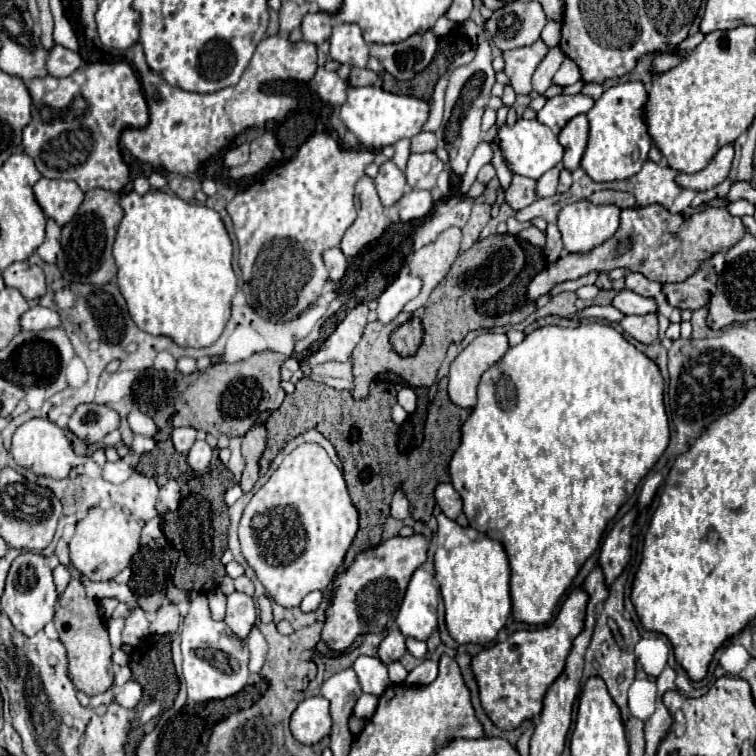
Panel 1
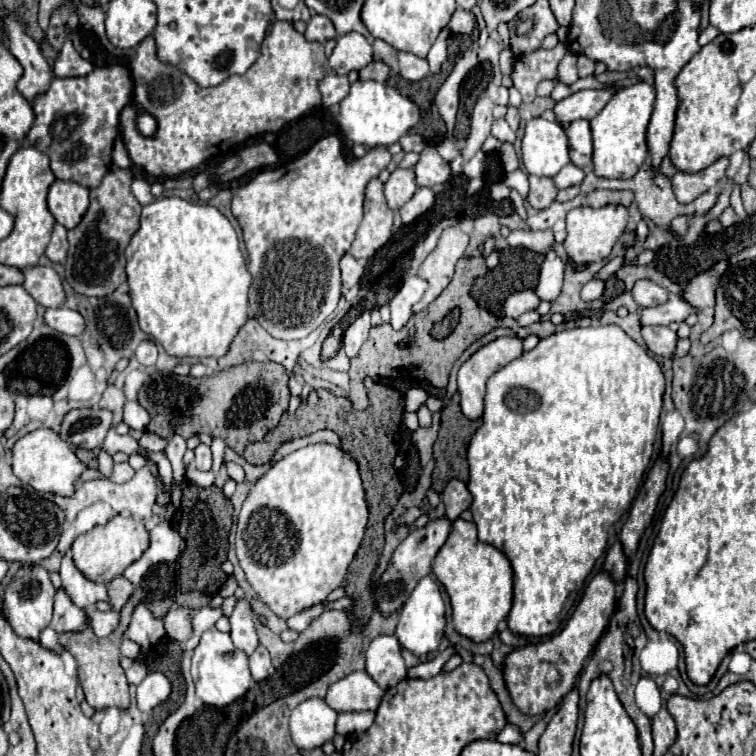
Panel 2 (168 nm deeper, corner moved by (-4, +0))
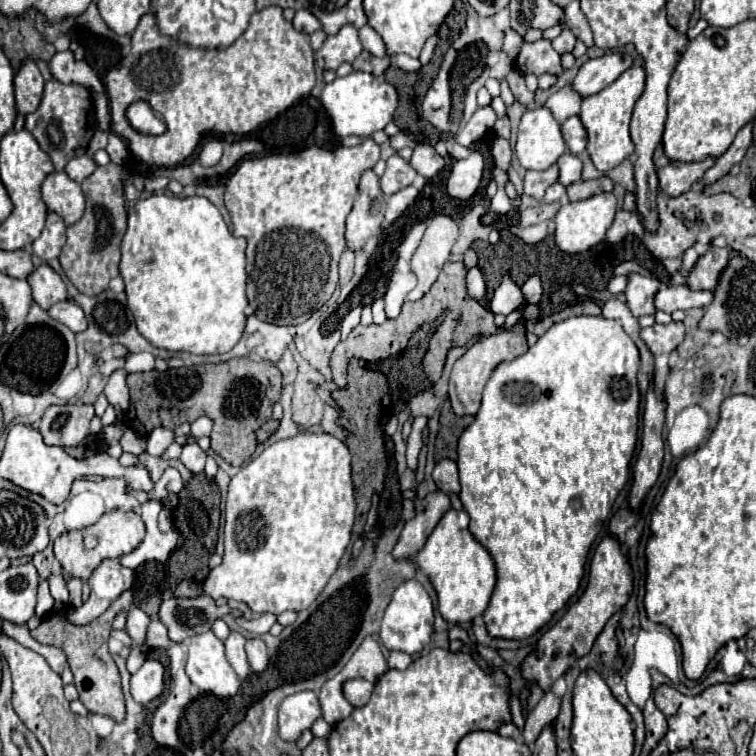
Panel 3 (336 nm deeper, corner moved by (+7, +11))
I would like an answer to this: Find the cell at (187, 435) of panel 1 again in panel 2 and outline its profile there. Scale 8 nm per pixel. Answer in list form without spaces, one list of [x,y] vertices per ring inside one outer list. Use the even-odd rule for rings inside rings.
[[[174,434],[172,440],[168,442],[168,448],[164,450],[164,454],[174,468],[174,480],[176,482],[180,482],[184,478],[184,464],[182,464],[184,452],[186,452],[186,438],[182,438],[180,434]]]

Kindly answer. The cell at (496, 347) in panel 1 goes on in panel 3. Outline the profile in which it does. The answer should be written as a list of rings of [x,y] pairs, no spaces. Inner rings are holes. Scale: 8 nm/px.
[[[517,321],[511,331],[501,331],[501,333],[495,333],[495,335],[475,343],[459,361],[455,361],[451,377],[449,377],[449,401],[451,401],[451,405],[481,405],[483,387],[489,381],[495,367],[503,361],[517,359],[519,355],[523,355],[529,349],[525,335],[527,335],[525,321]]]

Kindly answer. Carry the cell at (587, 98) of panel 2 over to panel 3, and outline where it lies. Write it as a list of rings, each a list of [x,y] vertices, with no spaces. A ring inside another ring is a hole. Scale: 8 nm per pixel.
[[[605,53],[597,59],[589,59],[579,69],[573,81],[573,89],[581,97],[599,93],[603,87],[613,83],[631,65],[633,65],[633,59],[627,53]]]

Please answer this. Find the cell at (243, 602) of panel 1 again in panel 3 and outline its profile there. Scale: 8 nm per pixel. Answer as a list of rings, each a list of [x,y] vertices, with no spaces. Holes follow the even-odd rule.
[[[231,631],[229,639],[225,641],[225,649],[227,649],[227,659],[229,659],[231,667],[235,669],[239,679],[245,681],[251,675],[251,667],[247,663],[247,655],[245,655],[245,637],[241,633]]]

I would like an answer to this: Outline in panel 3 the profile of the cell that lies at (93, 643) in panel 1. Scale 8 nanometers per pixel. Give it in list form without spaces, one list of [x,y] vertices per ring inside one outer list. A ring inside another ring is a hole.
[[[123,593],[103,615],[101,615],[101,623],[93,621],[89,625],[81,625],[81,627],[71,627],[71,623],[67,623],[63,613],[55,613],[51,617],[47,617],[37,629],[31,631],[31,637],[43,645],[53,645],[65,651],[67,661],[71,665],[71,671],[75,675],[75,687],[79,691],[79,701],[87,707],[89,713],[97,713],[97,715],[107,715],[113,721],[123,721],[125,719],[125,701],[121,695],[121,675],[117,671],[117,665],[111,657],[111,653],[107,651],[107,639],[109,639],[109,631],[111,631],[111,623],[113,617],[119,611],[129,611],[129,607],[133,605],[133,593]]]

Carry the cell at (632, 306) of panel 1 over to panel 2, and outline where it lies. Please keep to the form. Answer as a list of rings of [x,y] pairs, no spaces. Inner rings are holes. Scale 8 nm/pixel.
[[[678,294],[674,296],[674,300],[668,300],[660,306],[654,308],[642,308],[640,310],[640,322],[642,324],[660,324],[660,326],[668,326],[670,322],[684,322],[688,314],[692,314],[694,308]]]

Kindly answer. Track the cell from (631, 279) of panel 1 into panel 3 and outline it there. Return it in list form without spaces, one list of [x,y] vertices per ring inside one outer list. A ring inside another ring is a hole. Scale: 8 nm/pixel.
[[[629,275],[629,285],[625,289],[627,305],[633,315],[653,315],[655,313],[655,295],[661,289],[661,283],[653,277],[643,277],[643,275]]]

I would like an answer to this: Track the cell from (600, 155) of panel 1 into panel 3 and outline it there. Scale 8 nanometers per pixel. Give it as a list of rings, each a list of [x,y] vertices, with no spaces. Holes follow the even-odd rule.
[[[633,65],[625,73],[621,73],[611,85],[607,85],[605,89],[601,89],[595,95],[585,97],[581,103],[579,117],[589,135],[587,151],[593,159],[595,167],[603,173],[617,167],[621,161],[629,159],[629,155],[633,153],[633,141],[629,137],[629,121],[631,121],[633,105],[641,97],[643,87],[645,87],[645,69]]]

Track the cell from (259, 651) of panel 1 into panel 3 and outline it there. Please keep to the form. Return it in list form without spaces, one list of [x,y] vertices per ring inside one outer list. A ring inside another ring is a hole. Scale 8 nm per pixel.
[[[255,637],[255,639],[249,639],[247,641],[247,657],[249,657],[249,665],[255,673],[261,673],[267,669],[269,665],[269,655],[267,655],[267,647],[265,643]]]

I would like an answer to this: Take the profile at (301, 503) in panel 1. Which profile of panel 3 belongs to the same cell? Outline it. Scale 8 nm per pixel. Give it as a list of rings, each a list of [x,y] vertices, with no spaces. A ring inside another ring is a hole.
[[[297,433],[295,437],[281,439],[273,445],[269,445],[261,455],[257,455],[253,461],[243,465],[239,473],[231,479],[229,483],[229,495],[227,495],[227,505],[225,505],[225,555],[223,563],[207,575],[203,589],[207,595],[213,599],[217,597],[227,597],[235,599],[239,603],[245,603],[251,611],[255,613],[273,613],[279,615],[283,611],[303,611],[307,609],[317,595],[323,591],[331,575],[337,571],[341,557],[345,555],[349,543],[351,543],[351,527],[355,521],[355,495],[353,495],[353,483],[351,483],[351,453],[343,441],[329,433]]]

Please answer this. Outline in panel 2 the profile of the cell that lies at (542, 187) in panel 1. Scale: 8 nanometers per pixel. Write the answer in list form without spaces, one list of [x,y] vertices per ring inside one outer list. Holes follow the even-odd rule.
[[[566,164],[552,180],[554,180],[556,188],[568,188],[568,186],[580,184],[584,180],[584,170],[576,168],[574,164]]]

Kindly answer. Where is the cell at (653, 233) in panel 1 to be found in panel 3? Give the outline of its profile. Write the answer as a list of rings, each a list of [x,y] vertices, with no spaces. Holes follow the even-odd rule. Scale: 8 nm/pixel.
[[[507,275],[501,279],[501,285],[495,289],[493,299],[489,303],[489,309],[493,313],[501,313],[501,315],[509,315],[511,311],[519,309],[525,303],[521,289],[515,285],[515,281]]]

